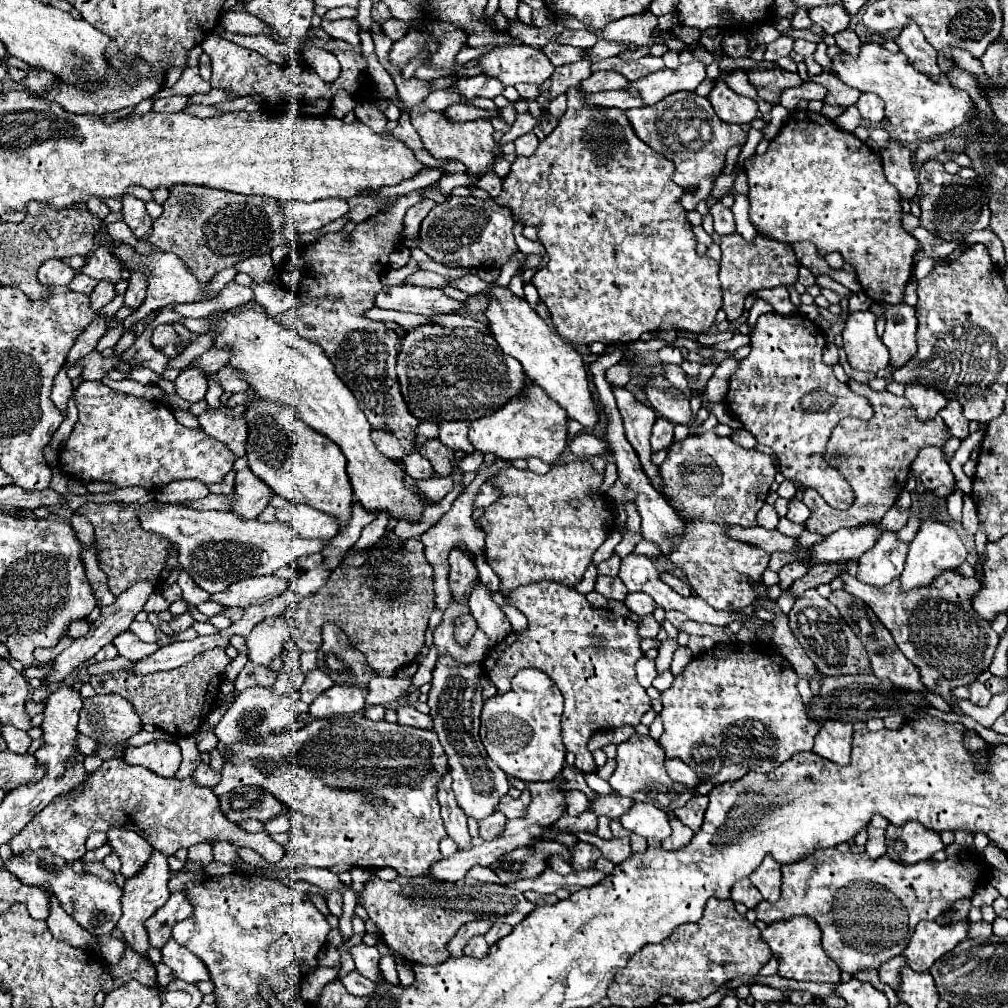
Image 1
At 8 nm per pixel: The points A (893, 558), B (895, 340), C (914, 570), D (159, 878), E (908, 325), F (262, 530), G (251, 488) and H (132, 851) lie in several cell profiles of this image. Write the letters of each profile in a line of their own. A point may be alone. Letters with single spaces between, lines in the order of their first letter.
A
B E
C
D
F
G
H

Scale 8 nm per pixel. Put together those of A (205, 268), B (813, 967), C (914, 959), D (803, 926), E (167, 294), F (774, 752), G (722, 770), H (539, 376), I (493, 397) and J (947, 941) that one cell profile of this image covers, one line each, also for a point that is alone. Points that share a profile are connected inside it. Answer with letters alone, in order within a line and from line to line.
A
B D
C J
E
F G
H
I

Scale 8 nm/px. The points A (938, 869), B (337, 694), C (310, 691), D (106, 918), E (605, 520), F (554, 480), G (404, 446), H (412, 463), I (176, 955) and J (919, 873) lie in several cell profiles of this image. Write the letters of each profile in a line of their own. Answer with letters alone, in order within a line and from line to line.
A J
B
C
D
E F
G
H
I

